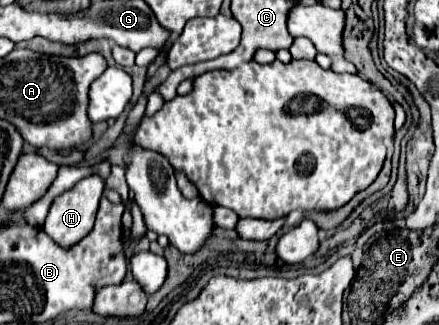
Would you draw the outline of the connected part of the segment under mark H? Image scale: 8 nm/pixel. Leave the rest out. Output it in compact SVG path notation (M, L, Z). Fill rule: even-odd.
M91 175L91 177L85 177L85 179L77 181L77 185L73 189L69 189L69 191L61 193L59 197L55 197L55 201L51 205L51 211L45 219L43 231L57 245L61 245L65 249L79 243L93 229L93 221L95 221L95 213L97 213L97 207L99 207L101 191L103 191L103 179L97 177L97 175Z

